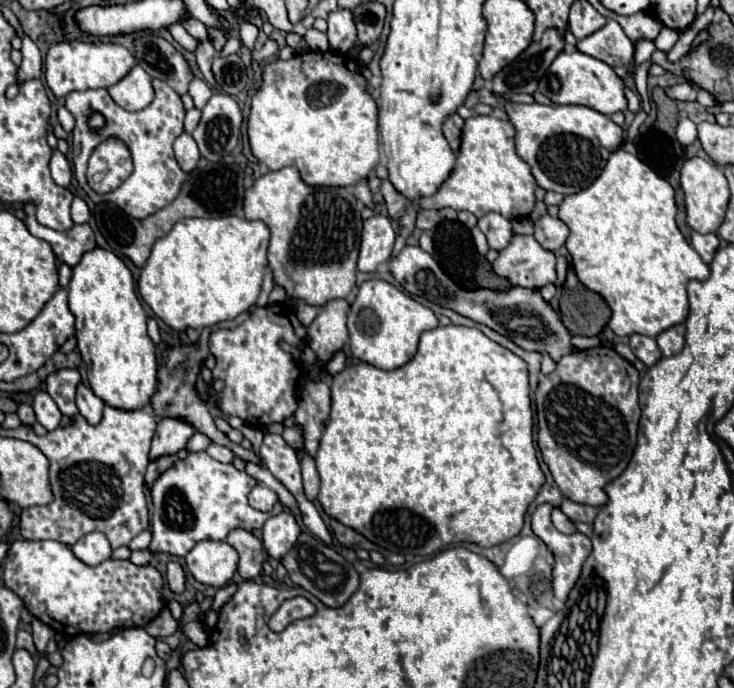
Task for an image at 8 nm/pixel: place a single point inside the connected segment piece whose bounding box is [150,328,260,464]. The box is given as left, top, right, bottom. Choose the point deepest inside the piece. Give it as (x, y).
(177, 397)

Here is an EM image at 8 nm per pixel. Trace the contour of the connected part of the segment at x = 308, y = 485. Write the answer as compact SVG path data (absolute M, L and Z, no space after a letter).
M302 456L300 458L300 466L302 466L302 480L304 480L304 494L308 500L316 500L318 496L318 488L320 488L320 478L318 478L318 470L314 464L314 458L310 456Z

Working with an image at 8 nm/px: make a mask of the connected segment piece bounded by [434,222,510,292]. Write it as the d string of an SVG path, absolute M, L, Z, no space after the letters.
M446 222L446 224L440 224L436 234L434 234L434 246L436 246L436 252L434 252L434 258L436 262L442 266L442 270L460 286L464 286L464 290L478 290L478 288L490 288L490 290L496 290L496 292L504 292L510 288L510 284L496 276L492 272L492 266L490 262L476 250L474 246L474 240L470 236L470 230L460 224L460 222Z

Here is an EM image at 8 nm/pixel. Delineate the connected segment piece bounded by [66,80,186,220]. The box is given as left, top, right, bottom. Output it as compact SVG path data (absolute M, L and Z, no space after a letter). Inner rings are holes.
M152 80L152 86L156 92L152 104L138 112L122 110L116 102L110 100L110 94L106 90L70 92L66 96L66 108L72 112L72 116L76 116L76 126L72 132L72 164L74 164L74 176L76 176L78 184L90 194L90 198L94 202L100 202L100 200L114 202L128 216L138 218L138 220L148 218L150 214L154 214L160 208L164 208L166 204L170 204L176 198L176 194L180 192L182 182L186 180L186 172L178 166L178 162L174 158L174 150L172 150L174 140L184 132L184 114L186 114L184 104L180 100L180 94L176 94L176 90L172 90L166 82ZM92 110L102 112L106 118L106 126L100 134L92 134L88 130L86 118L88 118L88 112L92 112ZM108 138L120 138L128 146L128 150L132 154L134 170L128 176L128 180L122 182L120 188L116 188L112 194L98 196L96 192L90 190L86 180L86 171L92 150Z

